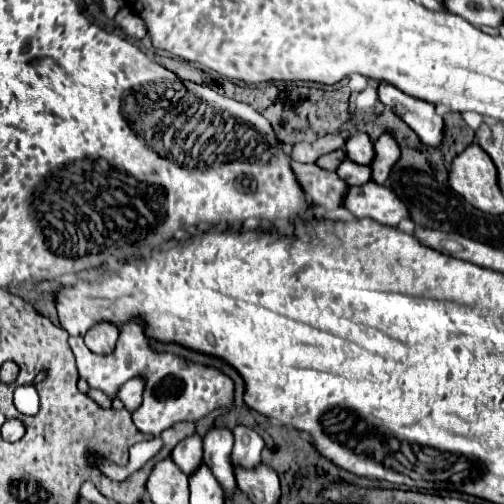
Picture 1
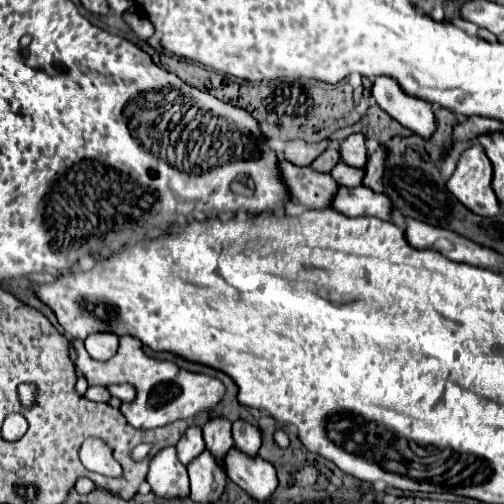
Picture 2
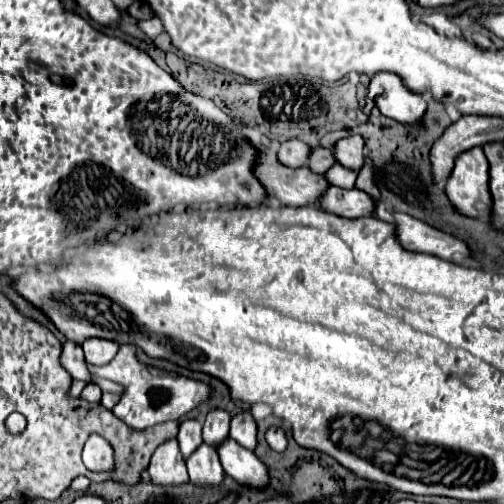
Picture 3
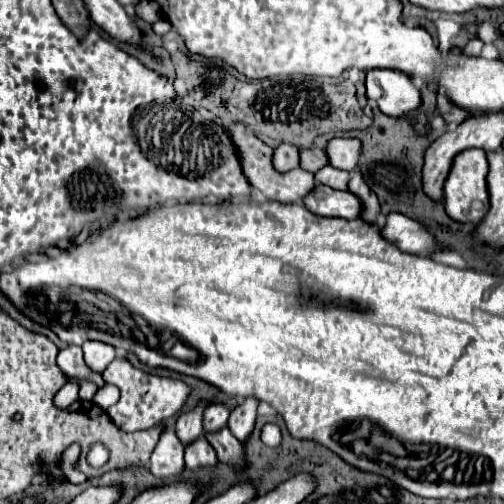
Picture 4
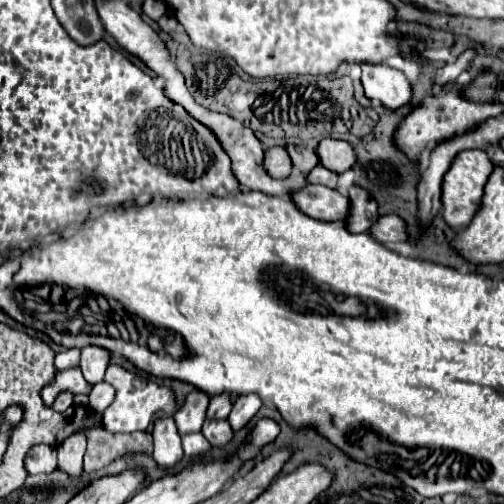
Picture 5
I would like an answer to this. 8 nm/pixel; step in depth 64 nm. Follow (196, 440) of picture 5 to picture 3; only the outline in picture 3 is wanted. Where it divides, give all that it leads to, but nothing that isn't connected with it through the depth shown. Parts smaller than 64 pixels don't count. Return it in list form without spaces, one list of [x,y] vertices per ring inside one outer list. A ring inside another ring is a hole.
[[[202,442],[192,456],[186,458],[186,466],[188,466],[188,474],[190,480],[194,484],[202,484],[202,486],[216,486],[222,482],[224,478],[224,470],[222,464],[218,460],[218,452],[216,448],[212,448],[210,444]]]

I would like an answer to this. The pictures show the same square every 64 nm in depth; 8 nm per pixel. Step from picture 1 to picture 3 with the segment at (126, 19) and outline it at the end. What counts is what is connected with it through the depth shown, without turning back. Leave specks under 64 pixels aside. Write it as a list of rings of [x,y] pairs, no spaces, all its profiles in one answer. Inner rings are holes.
[[[158,18],[142,20],[142,22],[140,22],[140,28],[142,28],[150,38],[156,38],[156,36],[160,36],[160,34],[164,32],[164,26],[162,26],[162,22],[160,22]]]

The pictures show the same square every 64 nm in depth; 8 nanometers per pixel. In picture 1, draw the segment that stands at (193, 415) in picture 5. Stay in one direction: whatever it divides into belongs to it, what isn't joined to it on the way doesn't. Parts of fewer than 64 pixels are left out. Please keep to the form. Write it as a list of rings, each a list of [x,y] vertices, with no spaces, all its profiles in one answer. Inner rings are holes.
[[[192,434],[186,436],[174,450],[172,450],[172,460],[186,472],[194,472],[200,466],[202,460],[202,436],[200,434]]]

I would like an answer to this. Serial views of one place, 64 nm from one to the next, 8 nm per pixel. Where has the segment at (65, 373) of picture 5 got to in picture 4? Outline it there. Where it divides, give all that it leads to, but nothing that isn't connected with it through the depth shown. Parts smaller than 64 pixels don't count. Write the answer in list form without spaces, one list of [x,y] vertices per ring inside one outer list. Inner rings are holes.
[[[66,376],[66,378],[68,378],[68,382],[76,382],[80,386],[80,400],[92,400],[92,396],[98,390],[98,386],[94,382],[90,382],[90,380],[76,380],[72,376]]]

